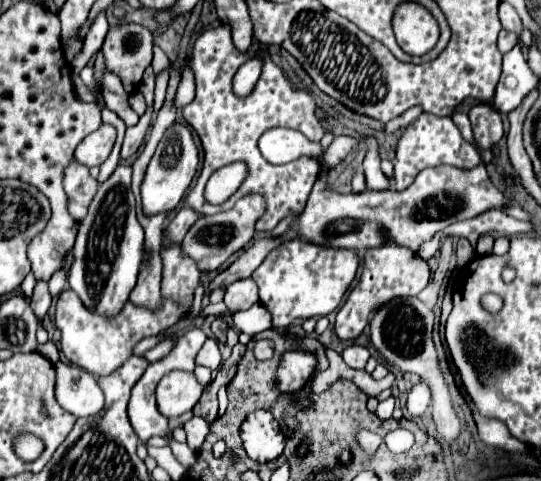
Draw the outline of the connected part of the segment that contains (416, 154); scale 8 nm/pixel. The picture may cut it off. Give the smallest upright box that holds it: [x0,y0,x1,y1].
[394,114,482,192]

